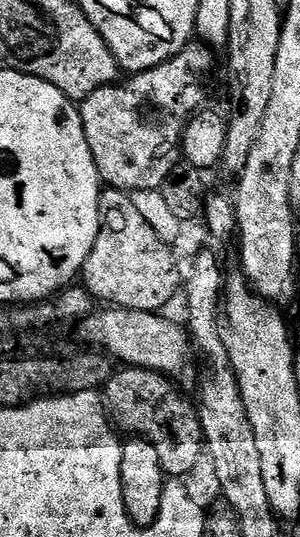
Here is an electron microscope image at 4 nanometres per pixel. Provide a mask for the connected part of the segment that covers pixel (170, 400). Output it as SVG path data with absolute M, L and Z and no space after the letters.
M124 366L113 373L112 379L102 388L102 397L111 421L125 435L139 436L154 444L158 460L162 460L165 475L180 480L188 474L205 453L204 433L200 427L200 411L183 394L176 390L177 383L157 370L137 366Z

